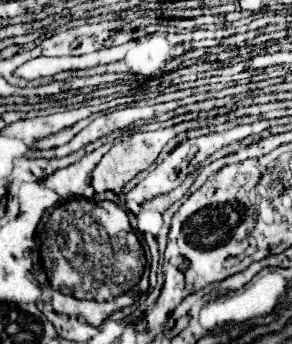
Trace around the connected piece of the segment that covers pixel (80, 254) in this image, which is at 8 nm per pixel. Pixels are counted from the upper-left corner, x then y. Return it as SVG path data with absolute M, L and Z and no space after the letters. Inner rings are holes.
M66 200L60 206L56 206L56 210L50 214L48 222L40 232L40 254L44 270L36 260L34 278L42 288L42 300L52 304L52 308L58 314L84 316L90 326L100 326L104 318L108 318L112 312L130 306L134 302L130 294L124 294L128 292L128 288L134 288L136 292L142 293L148 291L150 285L148 265L151 256L145 241L141 240L141 234L136 229L136 216L132 212L126 212L114 202ZM96 300L108 300L108 302L96 302Z

